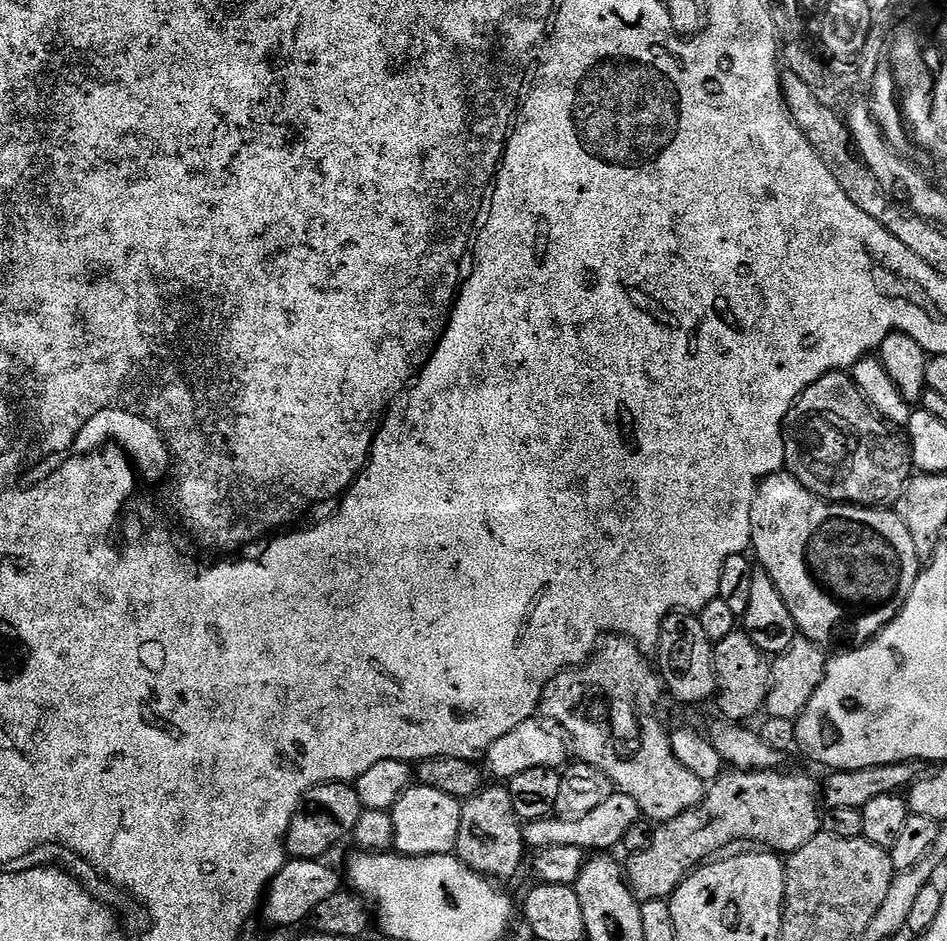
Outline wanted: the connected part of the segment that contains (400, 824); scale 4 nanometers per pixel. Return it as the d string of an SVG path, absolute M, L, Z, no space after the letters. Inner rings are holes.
M410 786L392 808L395 851L401 856L446 856L458 842L461 801L450 798L438 790Z

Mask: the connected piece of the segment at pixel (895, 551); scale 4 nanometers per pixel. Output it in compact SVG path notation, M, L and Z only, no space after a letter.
M786 470L761 480L756 487L750 506L750 526L752 527L751 551L756 552L755 563L763 568L766 574L770 574L774 586L778 586L778 594L782 594L782 602L790 606L790 614L796 623L797 633L821 646L828 646L831 640L841 640L844 646L859 646L868 643L869 640L875 640L877 634L899 614L901 606L906 602L914 582L922 571L922 557L916 551L914 538L910 538L910 530L906 530L906 522L902 522L902 518L896 511L888 508L865 508L854 504L825 502L810 490L806 490L802 482L795 480Z

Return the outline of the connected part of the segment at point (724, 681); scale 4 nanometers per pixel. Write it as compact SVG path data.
M737 630L726 634L726 638L715 641L712 661L716 675L714 704L720 707L720 712L724 715L721 717L728 722L748 722L751 716L762 712L772 681L772 666L769 657L758 650L758 646L754 646L747 632Z

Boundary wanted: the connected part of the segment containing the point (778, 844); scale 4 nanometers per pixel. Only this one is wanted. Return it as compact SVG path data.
M771 768L765 772L742 772L728 770L711 781L704 793L704 800L697 808L678 814L678 818L663 821L653 831L650 846L646 850L631 853L626 860L626 879L632 895L637 900L668 900L676 893L680 883L697 868L719 857L731 844L749 840L749 845L763 846L777 854L791 854L802 850L810 838L822 831L822 800L818 795L818 784L800 772L784 772Z

